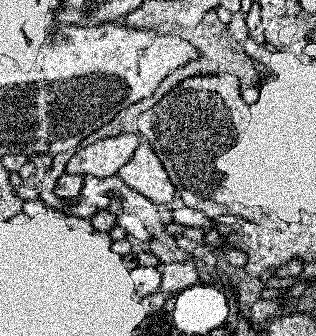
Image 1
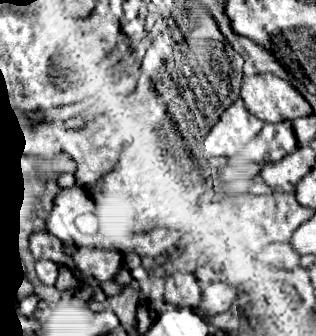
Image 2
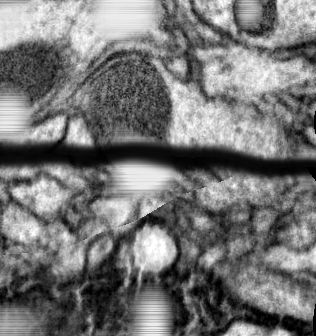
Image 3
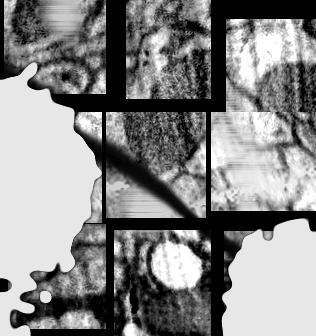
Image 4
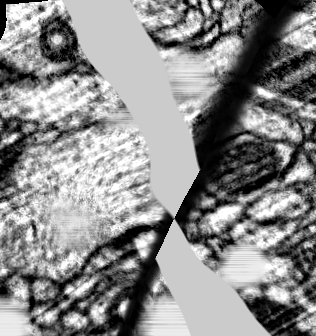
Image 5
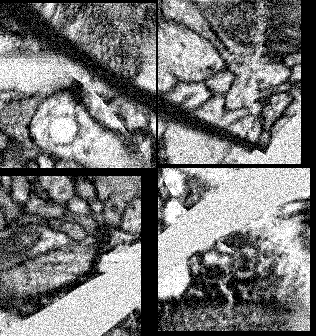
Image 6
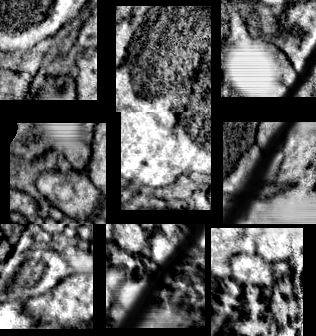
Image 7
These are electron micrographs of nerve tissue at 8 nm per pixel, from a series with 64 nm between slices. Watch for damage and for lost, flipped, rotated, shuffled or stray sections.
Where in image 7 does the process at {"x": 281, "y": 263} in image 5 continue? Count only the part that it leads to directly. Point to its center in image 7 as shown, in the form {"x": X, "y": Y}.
{"x": 282, "y": 238}

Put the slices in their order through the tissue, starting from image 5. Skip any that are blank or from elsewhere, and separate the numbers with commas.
5, 3, 1, 4, 2, 6, 7

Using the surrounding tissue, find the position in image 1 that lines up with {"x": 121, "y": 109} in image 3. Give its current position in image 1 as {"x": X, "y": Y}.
{"x": 190, "y": 143}

